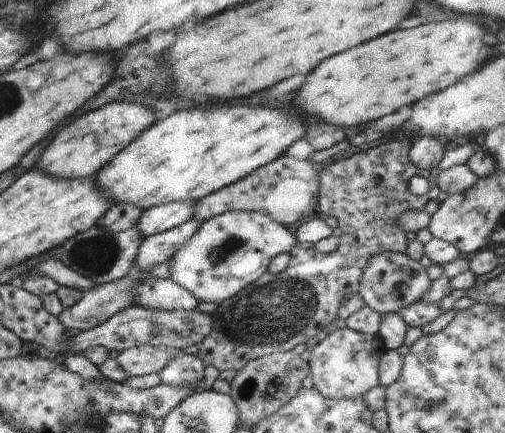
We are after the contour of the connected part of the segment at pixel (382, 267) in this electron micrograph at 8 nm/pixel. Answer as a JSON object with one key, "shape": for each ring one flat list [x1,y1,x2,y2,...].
{"shape":[[383,252,374,255,361,276,358,293,366,305,381,315,395,314,412,303,419,302,429,289,432,279,428,271,417,260,412,260,406,253]]}

